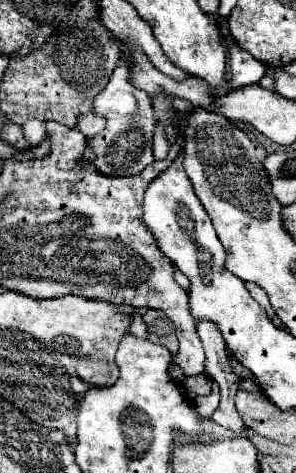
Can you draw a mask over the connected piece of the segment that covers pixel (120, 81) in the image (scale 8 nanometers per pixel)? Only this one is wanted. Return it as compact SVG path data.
M119 64L113 70L109 84L95 98L93 112L103 114L107 118L107 128L103 130L103 134L91 140L91 146L97 154L93 164L97 166L99 172L107 176L131 176L141 172L147 164L153 162L153 150L151 150L151 138L155 128L153 102L151 102L151 94L131 84L129 64Z

